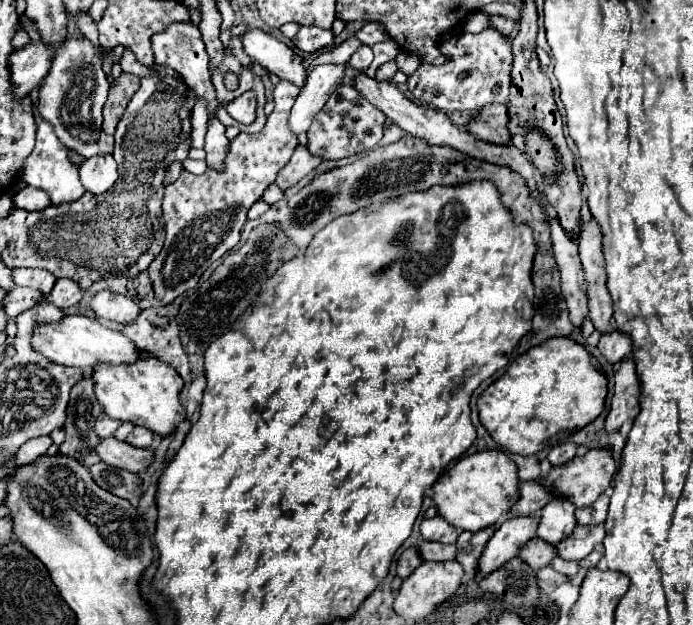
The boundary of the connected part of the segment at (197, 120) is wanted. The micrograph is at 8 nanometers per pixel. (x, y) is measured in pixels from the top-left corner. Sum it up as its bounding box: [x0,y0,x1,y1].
[192,102,208,148]

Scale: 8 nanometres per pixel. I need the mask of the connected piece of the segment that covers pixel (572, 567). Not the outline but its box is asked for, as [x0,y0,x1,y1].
[550,558,578,576]

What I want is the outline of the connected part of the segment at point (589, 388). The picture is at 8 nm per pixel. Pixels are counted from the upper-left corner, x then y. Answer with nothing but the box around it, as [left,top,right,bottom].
[478,338,608,456]

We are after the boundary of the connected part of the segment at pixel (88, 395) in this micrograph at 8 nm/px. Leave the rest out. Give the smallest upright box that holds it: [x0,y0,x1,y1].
[60,378,102,460]

